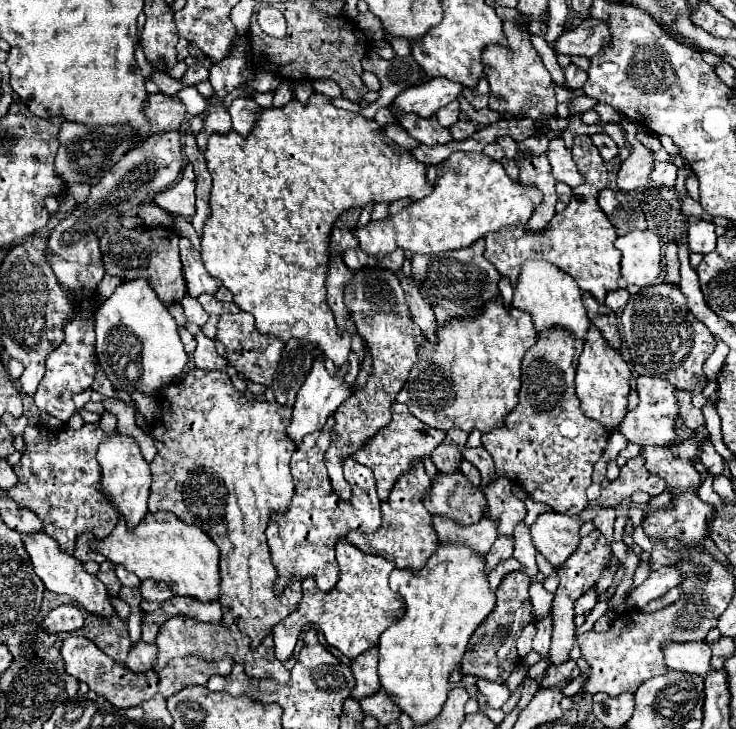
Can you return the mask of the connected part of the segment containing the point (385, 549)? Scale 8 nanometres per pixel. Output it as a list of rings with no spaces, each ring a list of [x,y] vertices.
[[[416,461],[412,467],[414,469],[410,469],[398,479],[394,489],[390,491],[390,497],[382,501],[382,521],[384,521],[382,527],[372,535],[352,531],[346,535],[346,541],[352,543],[362,553],[380,555],[388,561],[394,561],[396,569],[410,569],[412,573],[418,573],[426,565],[430,555],[434,555],[440,543],[432,527],[432,515],[424,507],[424,493],[428,493],[432,481],[428,479],[422,463]]]

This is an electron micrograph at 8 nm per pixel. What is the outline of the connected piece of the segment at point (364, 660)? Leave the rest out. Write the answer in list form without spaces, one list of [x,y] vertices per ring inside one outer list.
[[[376,647],[362,653],[360,657],[356,657],[352,661],[352,673],[356,677],[356,687],[352,691],[352,697],[356,701],[360,701],[364,697],[370,697],[370,695],[380,691],[376,665],[378,665],[378,649]]]

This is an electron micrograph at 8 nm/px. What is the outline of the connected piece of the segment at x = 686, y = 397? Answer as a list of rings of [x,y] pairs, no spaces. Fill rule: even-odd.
[[[676,391],[676,397],[678,397],[678,403],[680,403],[680,417],[684,419],[686,427],[688,429],[700,429],[704,427],[704,415],[700,409],[696,409],[692,405],[692,395],[688,391]]]

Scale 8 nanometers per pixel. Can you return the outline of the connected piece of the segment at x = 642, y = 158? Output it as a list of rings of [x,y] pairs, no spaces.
[[[624,119],[621,125],[633,150],[630,157],[622,163],[622,169],[618,171],[616,185],[620,191],[636,191],[650,181],[650,173],[656,165],[656,159],[654,159],[652,151],[648,151],[637,140],[638,123],[636,121]]]

